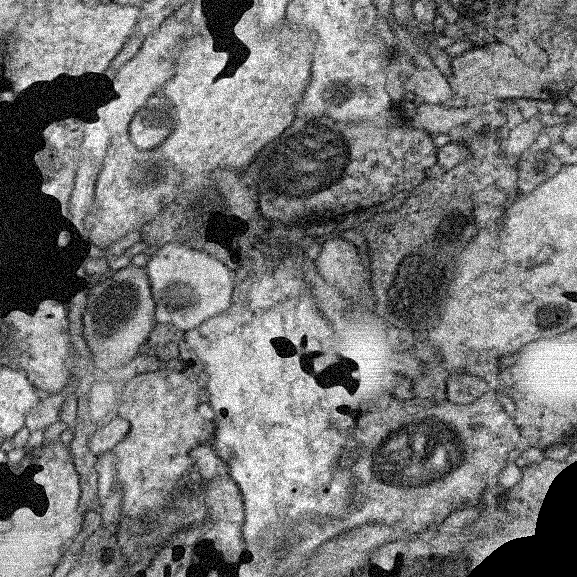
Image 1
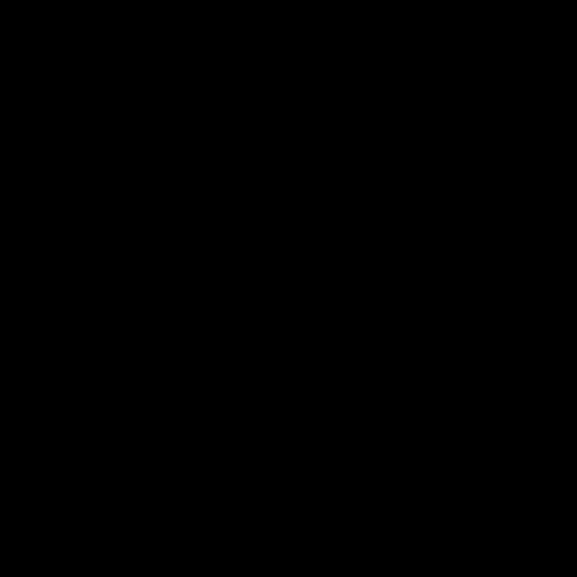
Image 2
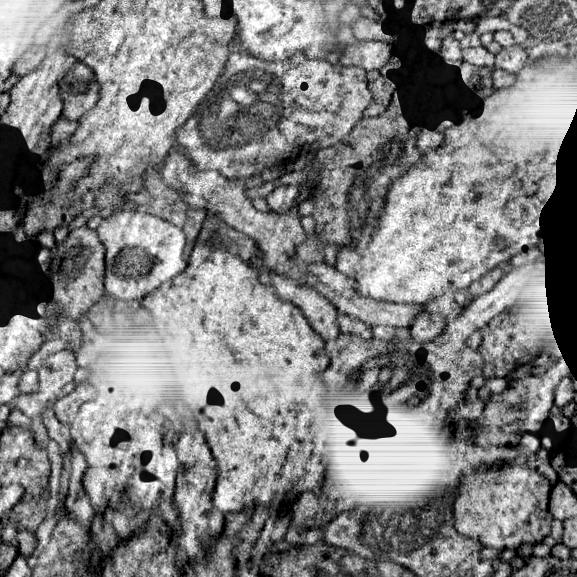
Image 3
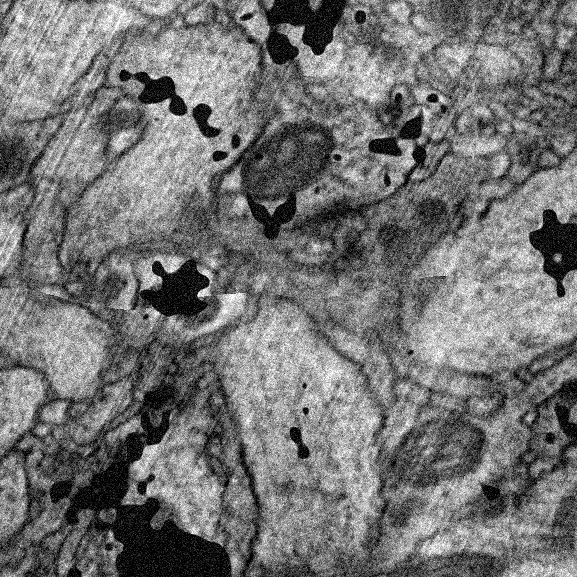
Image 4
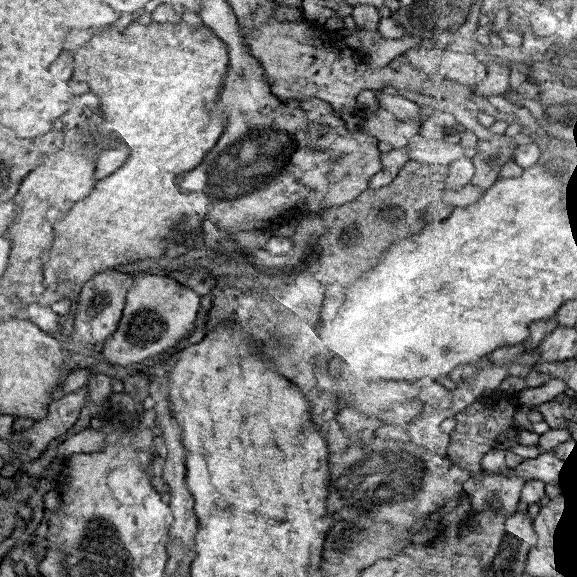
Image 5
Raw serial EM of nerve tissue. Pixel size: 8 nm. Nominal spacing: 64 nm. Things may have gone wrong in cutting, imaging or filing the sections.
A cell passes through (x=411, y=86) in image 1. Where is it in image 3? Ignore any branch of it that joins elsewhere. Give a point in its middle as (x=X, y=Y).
(x=364, y=30)

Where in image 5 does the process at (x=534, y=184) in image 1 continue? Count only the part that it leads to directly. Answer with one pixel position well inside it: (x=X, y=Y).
(x=492, y=154)

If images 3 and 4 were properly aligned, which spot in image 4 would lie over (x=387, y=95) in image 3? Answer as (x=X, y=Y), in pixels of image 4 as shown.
(x=434, y=160)

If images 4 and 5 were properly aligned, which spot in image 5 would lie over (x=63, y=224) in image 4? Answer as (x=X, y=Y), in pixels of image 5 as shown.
(x=50, y=242)

